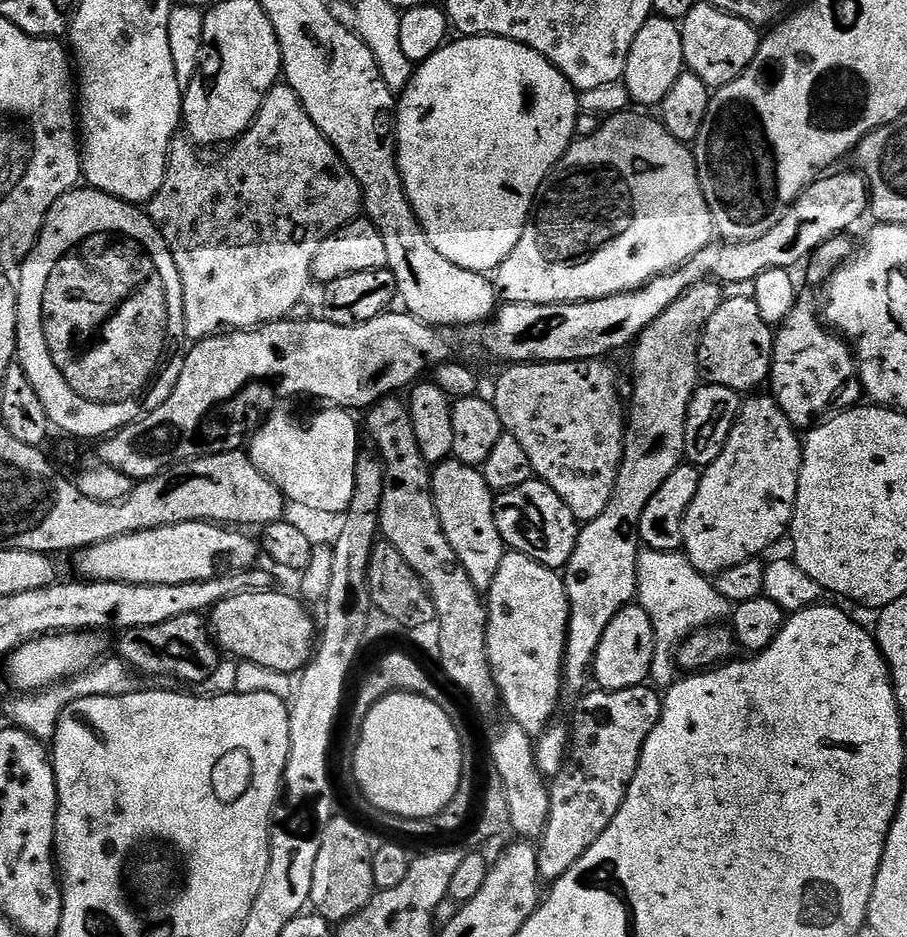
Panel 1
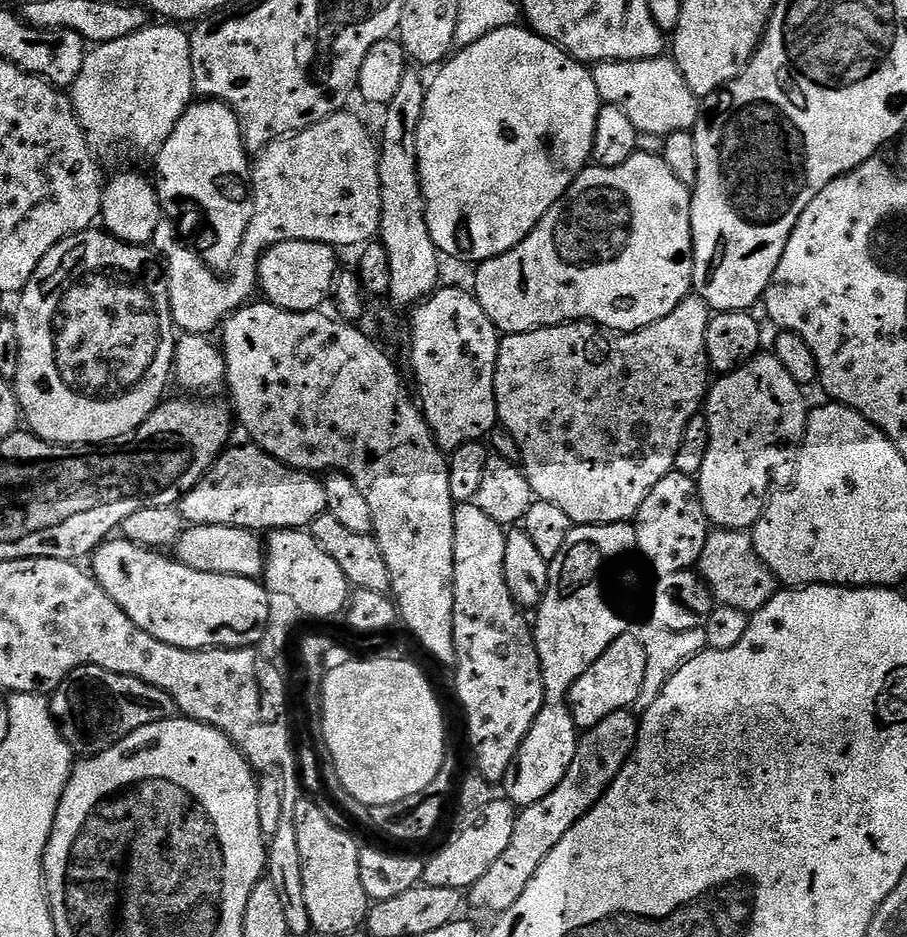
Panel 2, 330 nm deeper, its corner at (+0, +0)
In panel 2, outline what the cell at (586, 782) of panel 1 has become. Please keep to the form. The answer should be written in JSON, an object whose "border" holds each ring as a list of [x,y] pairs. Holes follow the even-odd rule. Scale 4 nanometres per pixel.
{"border":[[[628,710],[610,714],[610,718],[602,718],[602,722],[598,722],[598,726],[587,729],[577,739],[574,762],[570,762],[570,770],[566,770],[566,778],[562,778],[562,782],[558,782],[558,786],[554,786],[554,790],[550,790],[550,794],[546,794],[546,798],[517,811],[514,835],[510,837],[510,846],[506,846],[505,852],[490,865],[490,870],[486,870],[486,874],[482,874],[482,878],[478,878],[478,882],[474,882],[472,887],[467,889],[467,903],[469,900],[474,907],[481,908],[484,912],[493,912],[493,914],[510,910],[510,906],[514,906],[514,902],[518,902],[518,898],[522,898],[526,886],[530,886],[530,878],[534,874],[538,874],[538,866],[542,866],[542,862],[550,854],[550,850],[554,850],[554,846],[558,846],[558,842],[562,842],[562,838],[566,838],[566,834],[570,834],[573,826],[604,797],[606,790],[614,782],[614,778],[618,778],[622,766],[634,750],[639,733],[640,721]]]}

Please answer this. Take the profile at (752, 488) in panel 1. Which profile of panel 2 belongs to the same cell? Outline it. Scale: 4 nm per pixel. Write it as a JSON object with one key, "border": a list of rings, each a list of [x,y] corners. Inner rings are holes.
{"border":[[[757,355],[740,368],[721,375],[717,379],[720,381],[717,384],[715,381],[708,389],[708,449],[706,462],[702,462],[702,470],[696,480],[696,491],[700,494],[700,505],[709,525],[720,530],[748,530],[760,521],[776,480],[788,482],[795,477],[800,445],[804,443],[804,432],[808,429],[810,404],[800,393],[803,392],[801,385],[786,374],[782,362],[778,362],[775,355],[764,355]]]}

